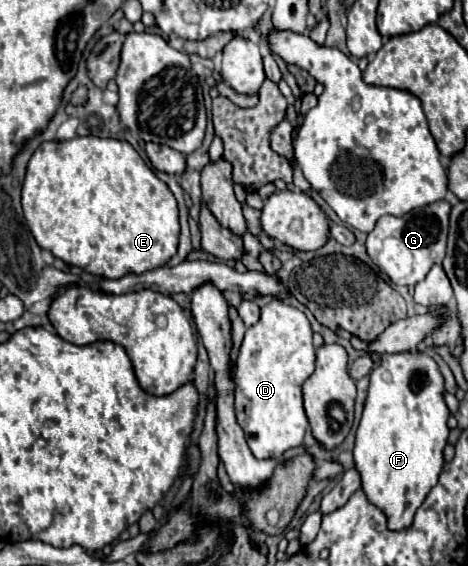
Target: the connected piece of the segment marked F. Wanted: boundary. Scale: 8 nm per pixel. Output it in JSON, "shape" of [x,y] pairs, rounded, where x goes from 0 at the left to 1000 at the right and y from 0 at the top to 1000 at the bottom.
{"shape":[[[904,617],[861,620],[814,631],[810,648],[793,655],[793,677],[784,691],[784,708],[776,723],[771,747],[763,754],[759,776],[759,829],[771,839],[771,860],[784,882],[818,899],[831,917],[831,935],[857,938],[870,935],[882,920],[887,903],[908,885],[912,871],[934,857],[942,825],[947,825],[947,793],[959,772],[959,740],[964,726],[951,712],[951,670],[938,655],[938,645]]]}

